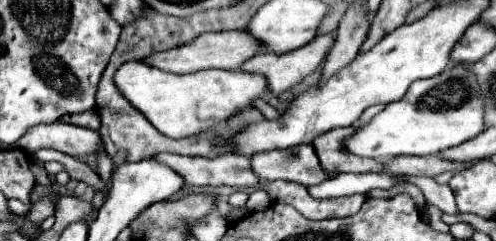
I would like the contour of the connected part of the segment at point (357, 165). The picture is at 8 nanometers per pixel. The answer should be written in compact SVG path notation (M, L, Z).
M341 127L329 130L319 139L313 141L315 153L323 165L323 169L333 177L339 173L369 173L369 171L383 171L379 169L379 161L355 157L343 149L343 137L351 135L353 127Z

